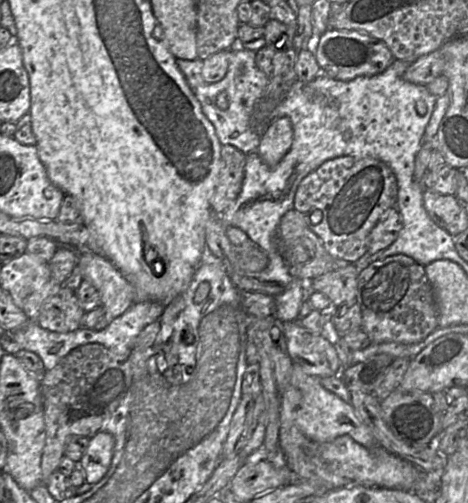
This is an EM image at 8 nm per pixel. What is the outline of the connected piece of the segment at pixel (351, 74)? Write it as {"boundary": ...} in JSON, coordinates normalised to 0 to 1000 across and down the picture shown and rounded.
{"boundary":[[[703,56],[677,72],[669,99],[686,143],[731,161],[816,145],[844,119],[821,83],[763,60]]]}

